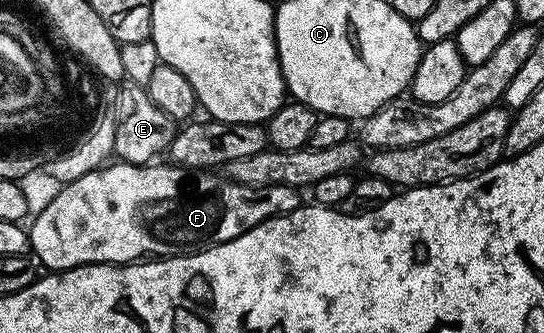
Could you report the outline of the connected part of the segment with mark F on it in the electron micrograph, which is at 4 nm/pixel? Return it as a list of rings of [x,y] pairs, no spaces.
[[[108,163],[102,169],[94,169],[89,175],[81,175],[81,179],[66,182],[60,188],[63,190],[29,225],[29,249],[34,260],[42,268],[44,265],[44,270],[58,271],[78,265],[126,265],[140,259],[182,257],[188,253],[198,253],[209,245],[237,239],[237,235],[257,227],[268,217],[292,213],[301,205],[300,190],[288,185],[245,187],[227,180],[223,175],[214,177],[216,174],[211,171],[199,171],[192,175],[174,163],[159,164]]]

